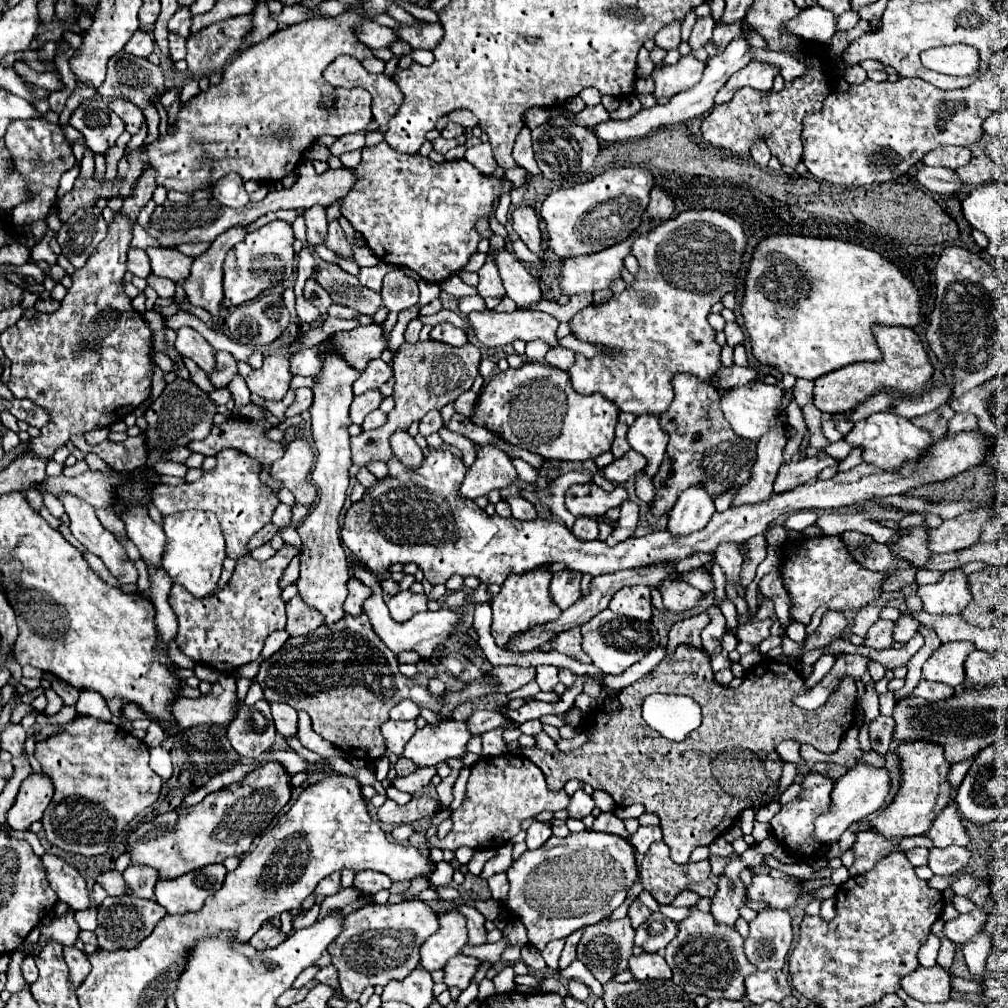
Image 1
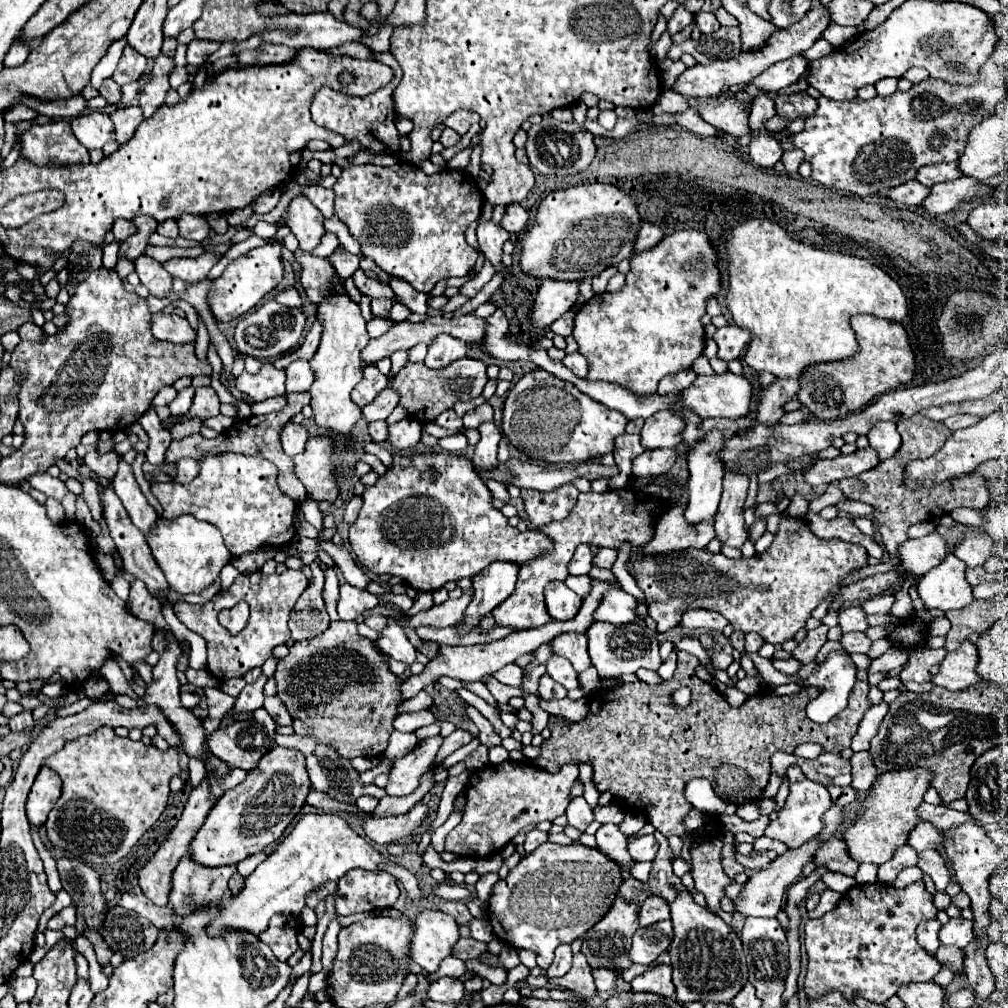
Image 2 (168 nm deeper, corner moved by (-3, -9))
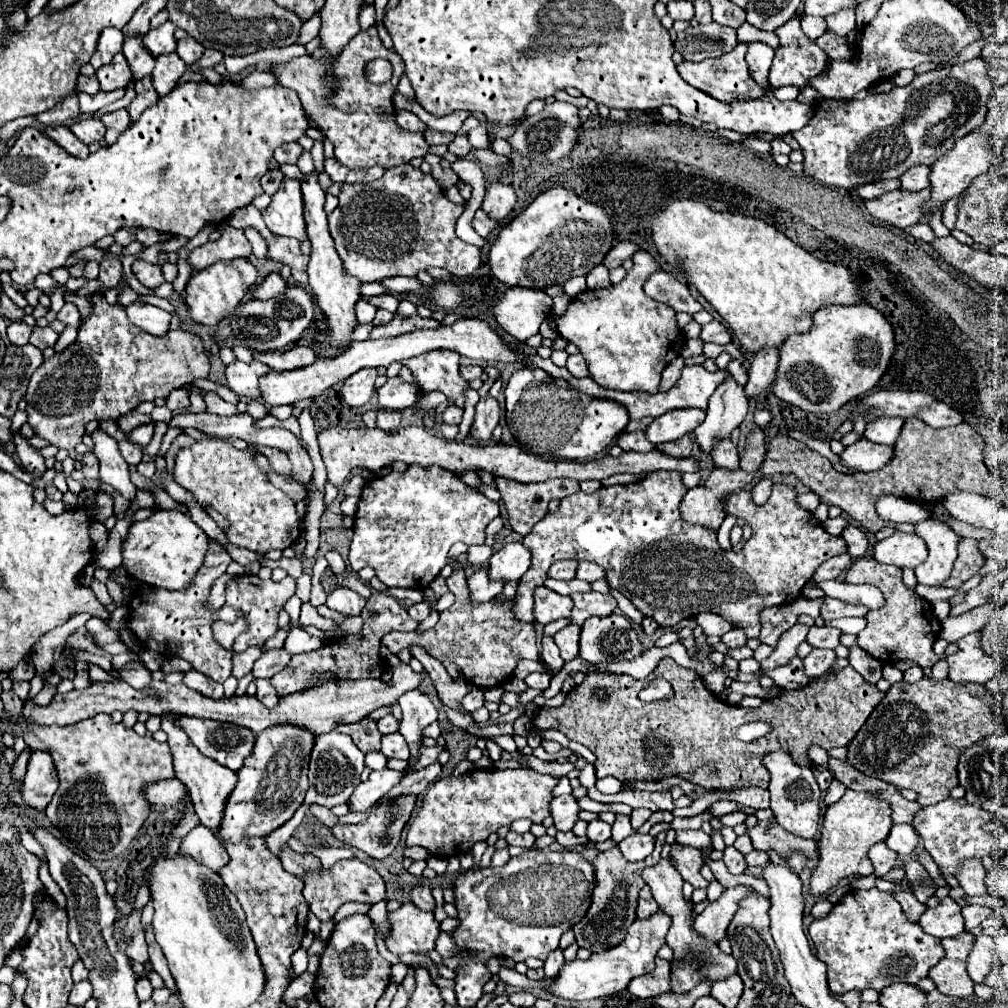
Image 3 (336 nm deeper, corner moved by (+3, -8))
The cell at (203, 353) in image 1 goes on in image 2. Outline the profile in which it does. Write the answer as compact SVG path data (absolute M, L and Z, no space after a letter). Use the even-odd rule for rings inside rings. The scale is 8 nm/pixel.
M151 314L151 332L157 340L173 342L173 344L185 344L185 342L195 342L195 332L191 330L189 322L181 316L173 314Z

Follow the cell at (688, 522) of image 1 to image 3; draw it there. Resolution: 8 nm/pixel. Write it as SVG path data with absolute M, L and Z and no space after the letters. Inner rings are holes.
M733 377L719 385L719 391L711 395L705 421L693 431L693 441L699 447L703 461L711 459L715 443L729 439L731 431L739 427L747 413L747 405L749 401L743 387Z

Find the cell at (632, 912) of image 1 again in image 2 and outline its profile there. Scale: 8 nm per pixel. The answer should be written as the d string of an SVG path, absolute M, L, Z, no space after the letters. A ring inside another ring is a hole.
M649 896L639 912L639 924L641 926L649 926L661 920L669 918L669 906L661 896Z

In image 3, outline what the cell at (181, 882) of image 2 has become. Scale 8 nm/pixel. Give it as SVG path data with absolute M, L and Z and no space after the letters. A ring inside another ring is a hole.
M203 825L195 827L183 841L181 841L181 853L189 855L195 863L205 865L213 871L219 871L223 865L227 865L229 855L223 845L219 845L215 833Z

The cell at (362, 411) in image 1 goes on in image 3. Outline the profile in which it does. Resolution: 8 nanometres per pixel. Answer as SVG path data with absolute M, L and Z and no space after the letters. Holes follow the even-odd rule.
M391 377L383 387L377 389L377 407L387 411L403 411L411 407L419 399L417 389L411 383L399 381L399 377Z

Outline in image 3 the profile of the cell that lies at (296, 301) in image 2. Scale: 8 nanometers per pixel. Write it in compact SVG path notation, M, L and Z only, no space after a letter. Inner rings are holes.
M271 273L271 275L255 289L253 297L267 301L267 299L273 299L273 297L285 293L285 289L287 289L287 283L283 281L283 277L277 275L277 273Z

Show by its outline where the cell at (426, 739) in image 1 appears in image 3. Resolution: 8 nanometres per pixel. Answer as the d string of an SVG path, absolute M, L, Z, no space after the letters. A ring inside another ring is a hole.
M389 767L381 771L373 771L365 783L361 783L355 793L349 797L351 811L367 811L377 799L389 793L403 779L403 771L393 771Z

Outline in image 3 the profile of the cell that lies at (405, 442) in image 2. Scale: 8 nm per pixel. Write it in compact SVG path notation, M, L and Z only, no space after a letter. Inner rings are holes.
M379 411L377 415L377 427L387 431L387 433L393 433L397 427L401 425L401 415L399 413L387 413L387 411Z

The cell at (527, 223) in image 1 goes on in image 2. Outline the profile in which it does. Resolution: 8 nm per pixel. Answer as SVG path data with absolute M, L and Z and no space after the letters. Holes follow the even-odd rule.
M513 202L513 204L505 206L505 208L507 208L507 210L505 210L505 214L503 214L503 218L501 218L499 224L501 224L509 234L521 234L521 232L525 230L527 220L529 220L527 210L525 210L519 202Z

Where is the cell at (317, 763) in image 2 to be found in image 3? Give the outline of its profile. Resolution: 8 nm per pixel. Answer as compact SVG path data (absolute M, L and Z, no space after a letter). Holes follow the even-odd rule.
M337 731L315 737L315 745L311 749L311 759L309 759L309 791L305 795L305 807L309 807L311 803L319 803L331 809L335 805L349 801L355 787L361 783L359 777L363 769L365 769L363 753L355 747L351 737L341 735Z

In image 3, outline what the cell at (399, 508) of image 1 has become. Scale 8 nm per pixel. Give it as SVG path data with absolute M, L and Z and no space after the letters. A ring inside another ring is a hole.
M409 465L403 473L389 473L367 481L361 493L359 509L355 513L353 541L349 551L349 565L357 573L363 567L373 567L377 577L387 587L419 589L425 591L429 583L441 573L447 565L449 549L453 543L463 541L467 545L483 545L487 525L499 515L499 503L487 499L477 489L465 485L457 475L431 465L431 469L419 469L419 465Z

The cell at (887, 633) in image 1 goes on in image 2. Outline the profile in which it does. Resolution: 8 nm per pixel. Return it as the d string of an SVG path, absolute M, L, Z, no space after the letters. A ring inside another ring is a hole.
M853 632L853 634L843 634L841 636L841 646L849 652L849 654L853 654L853 652L867 652L869 648L871 648L871 640L863 634L863 632Z

